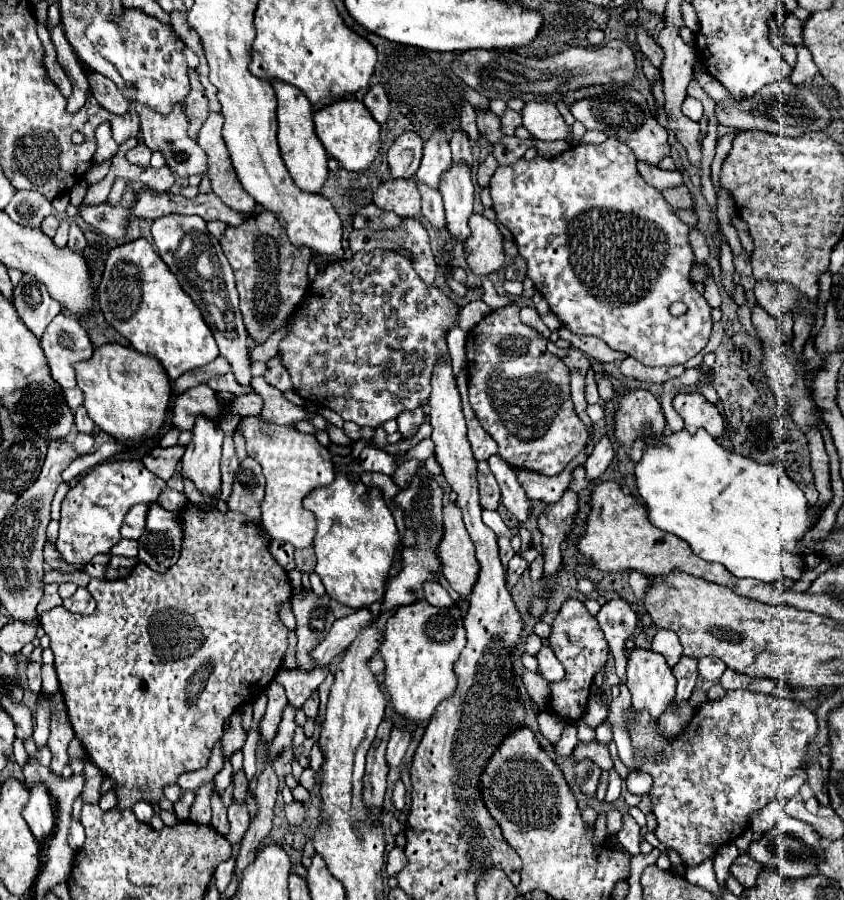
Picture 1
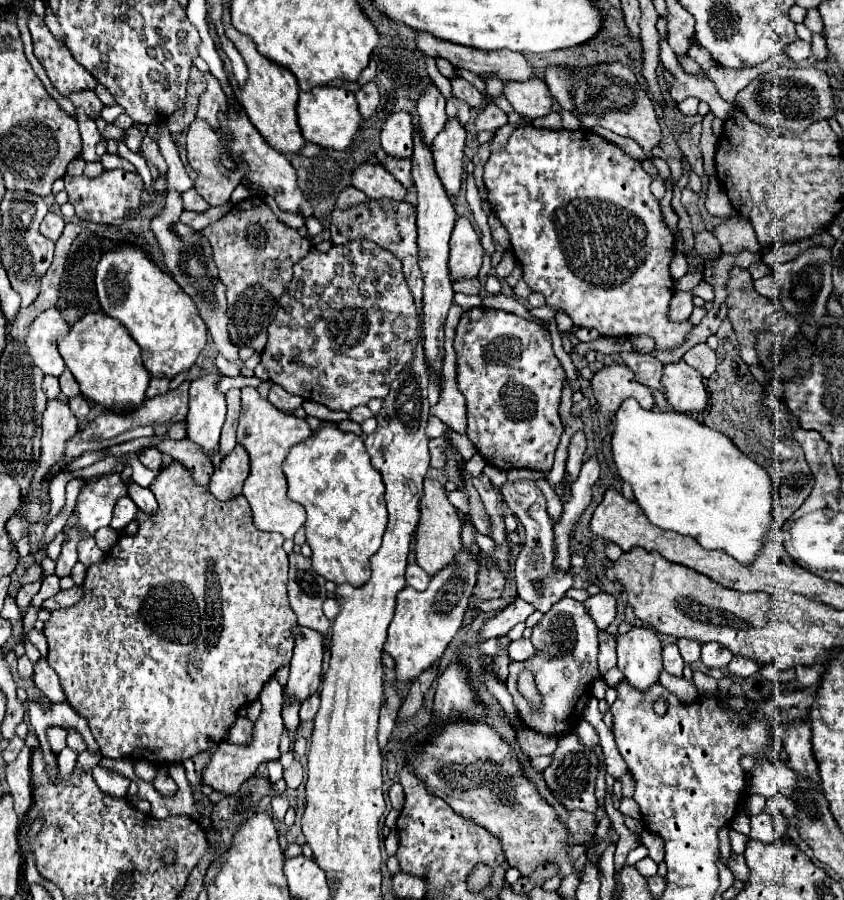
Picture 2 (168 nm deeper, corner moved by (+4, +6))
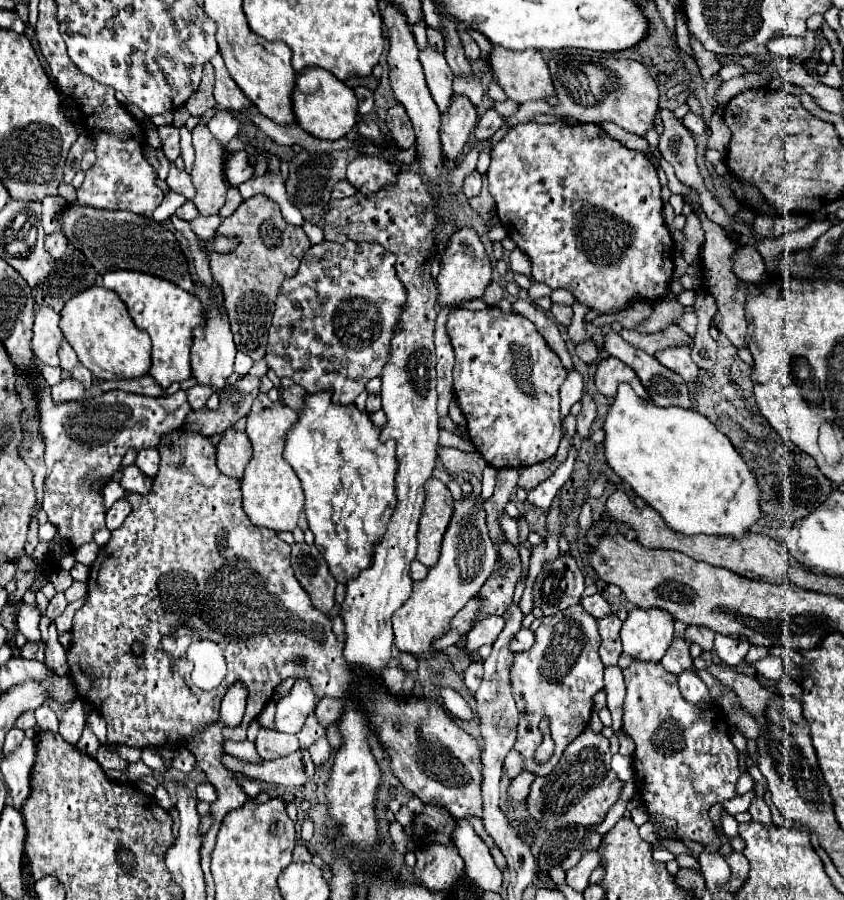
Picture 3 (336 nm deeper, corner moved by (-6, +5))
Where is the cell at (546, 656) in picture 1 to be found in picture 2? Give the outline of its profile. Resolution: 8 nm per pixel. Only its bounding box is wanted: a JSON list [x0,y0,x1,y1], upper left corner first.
[509,638,537,660]

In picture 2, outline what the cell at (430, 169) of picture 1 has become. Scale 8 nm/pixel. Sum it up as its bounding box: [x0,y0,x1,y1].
[417,86,447,146]

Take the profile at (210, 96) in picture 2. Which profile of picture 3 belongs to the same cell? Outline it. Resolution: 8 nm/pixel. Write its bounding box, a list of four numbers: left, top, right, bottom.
[207,111,239,145]

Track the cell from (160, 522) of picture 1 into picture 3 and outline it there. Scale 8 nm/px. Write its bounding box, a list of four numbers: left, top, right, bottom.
[121,465,151,495]

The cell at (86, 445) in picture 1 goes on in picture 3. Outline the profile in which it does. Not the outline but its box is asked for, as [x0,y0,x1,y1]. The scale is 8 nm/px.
[71,363,93,387]

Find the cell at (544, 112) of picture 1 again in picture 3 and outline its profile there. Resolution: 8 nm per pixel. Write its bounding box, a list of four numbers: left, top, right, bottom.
[489,45,555,103]

